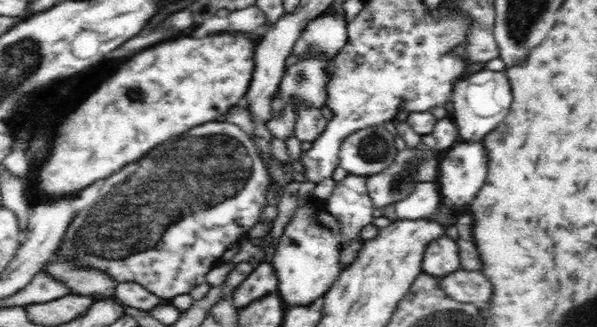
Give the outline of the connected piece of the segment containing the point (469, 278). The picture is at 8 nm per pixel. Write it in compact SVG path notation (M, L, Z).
M456 270L452 274L437 277L438 286L446 296L461 303L482 306L486 298L490 298L490 284L482 278L480 272Z

